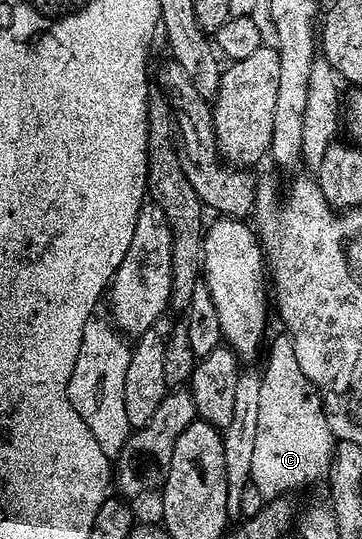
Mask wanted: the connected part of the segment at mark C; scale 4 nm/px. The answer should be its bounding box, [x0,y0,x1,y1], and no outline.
[251,333,334,497]

